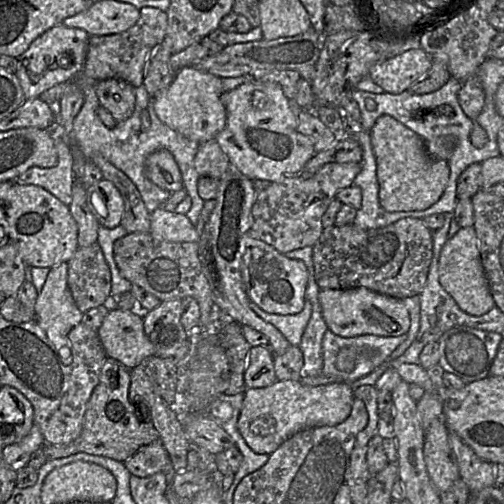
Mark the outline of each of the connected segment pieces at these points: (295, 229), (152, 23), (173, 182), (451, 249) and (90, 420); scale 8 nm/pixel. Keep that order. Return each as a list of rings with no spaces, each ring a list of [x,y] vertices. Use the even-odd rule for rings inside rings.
[[[327,163],[311,177],[297,175],[270,182],[265,189],[258,191],[252,208],[253,224],[249,235],[271,245],[282,254],[313,247],[324,232],[324,213],[341,189],[353,185],[360,170],[360,163]]]
[[[142,7],[139,20],[128,30],[111,35],[91,36],[80,76],[94,82],[111,78],[121,79],[135,88],[143,85],[146,62],[154,49],[163,41],[167,26],[166,11],[155,7]]]
[[[159,149],[147,157],[144,172],[163,190],[175,192],[184,188],[181,170],[172,153],[166,149]]]
[[[473,226],[461,228],[443,246],[439,256],[439,282],[457,305],[470,315],[483,315],[495,307],[482,267],[478,239]]]
[[[106,360],[101,369],[99,383],[86,404],[81,435],[67,445],[43,446],[47,461],[87,453],[124,462],[141,447],[158,441],[158,432],[152,425],[138,419],[135,407],[129,400],[130,372],[131,369],[121,362]]]

